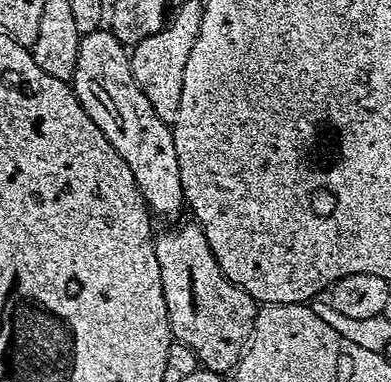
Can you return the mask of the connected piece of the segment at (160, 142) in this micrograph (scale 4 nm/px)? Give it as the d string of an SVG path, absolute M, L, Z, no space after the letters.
M100 28L80 37L73 89L89 120L93 120L105 140L117 148L117 156L129 164L129 172L133 172L133 180L137 180L147 209L156 219L178 219L178 214L184 213L185 203L172 127L153 112L153 104L149 104L137 80L133 80L128 47L117 41L110 29Z

